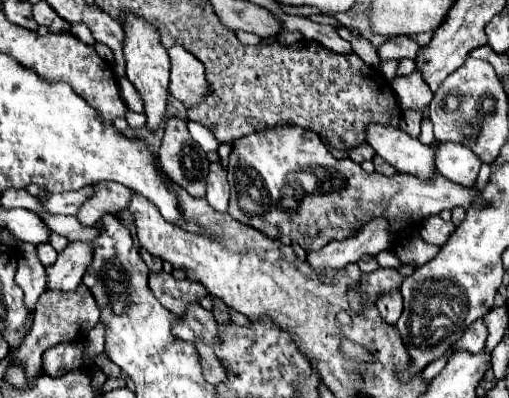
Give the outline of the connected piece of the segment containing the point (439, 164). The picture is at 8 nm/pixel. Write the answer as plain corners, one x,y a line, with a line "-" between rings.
443,141
437,145
435,151
435,167
449,181
465,187
473,187
481,167
481,159
461,143

